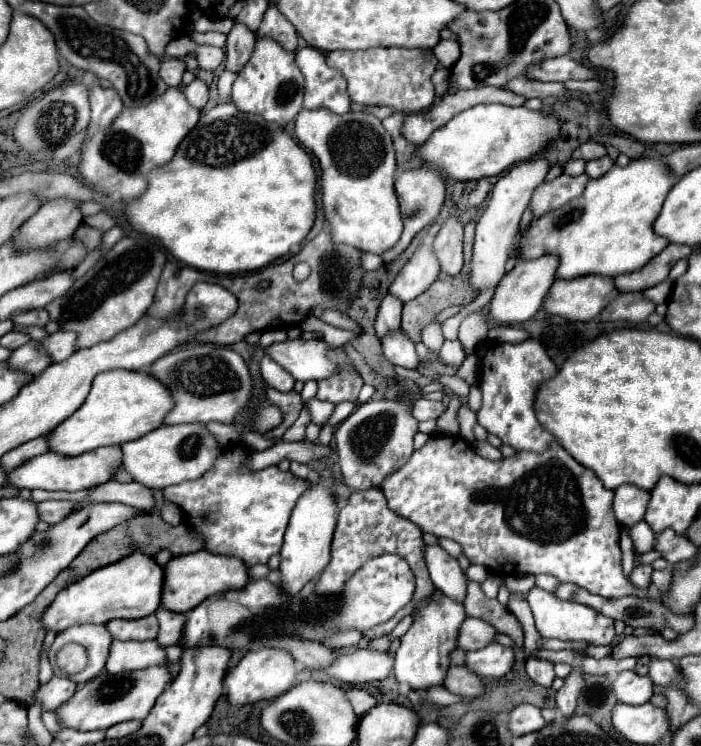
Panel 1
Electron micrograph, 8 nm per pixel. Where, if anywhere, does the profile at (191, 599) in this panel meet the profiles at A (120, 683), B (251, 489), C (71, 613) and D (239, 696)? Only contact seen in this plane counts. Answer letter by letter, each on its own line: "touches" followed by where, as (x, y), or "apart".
A: apart
B: touches (226, 556)
C: touches (161, 586)
D: apart

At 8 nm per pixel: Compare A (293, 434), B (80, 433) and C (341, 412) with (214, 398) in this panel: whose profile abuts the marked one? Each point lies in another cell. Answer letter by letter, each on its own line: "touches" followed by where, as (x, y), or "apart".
A: apart
B: touches (167, 389)
C: apart

